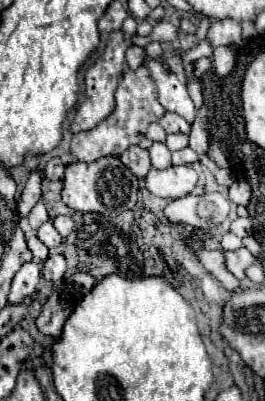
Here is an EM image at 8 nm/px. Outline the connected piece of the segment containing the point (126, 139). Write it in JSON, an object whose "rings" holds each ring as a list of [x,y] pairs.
{"rings":[[[140,66],[136,72],[128,70],[122,76],[120,86],[116,90],[114,112],[104,122],[100,122],[94,130],[74,134],[70,142],[70,154],[74,156],[76,162],[86,162],[86,164],[96,162],[100,158],[108,158],[108,156],[120,156],[128,146],[138,144],[144,138],[148,124],[158,122],[162,114],[164,114],[164,108],[156,100],[156,86],[150,80],[148,70],[144,66]]]}

